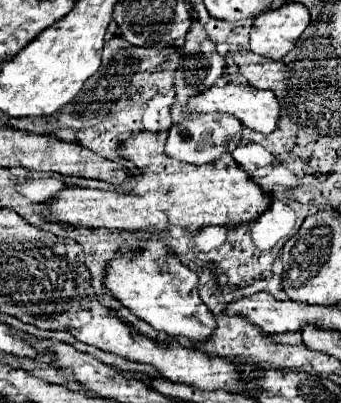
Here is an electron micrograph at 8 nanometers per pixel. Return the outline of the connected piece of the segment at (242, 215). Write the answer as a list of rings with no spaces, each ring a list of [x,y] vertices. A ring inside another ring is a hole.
[[[140,131],[134,137],[126,139],[122,143],[120,157],[130,159],[142,173],[140,187],[124,193],[124,191],[98,191],[98,189],[78,189],[78,187],[64,187],[58,195],[54,195],[50,201],[46,201],[50,215],[48,221],[62,223],[68,227],[106,227],[106,229],[146,229],[154,227],[158,231],[170,229],[170,227],[182,227],[182,229],[200,229],[206,225],[240,225],[244,221],[256,221],[268,207],[270,197],[262,193],[262,189],[240,169],[240,165],[232,159],[232,155],[222,155],[214,163],[208,165],[190,165],[182,163],[178,159],[172,159],[164,153],[166,145],[166,133],[150,133]]]

